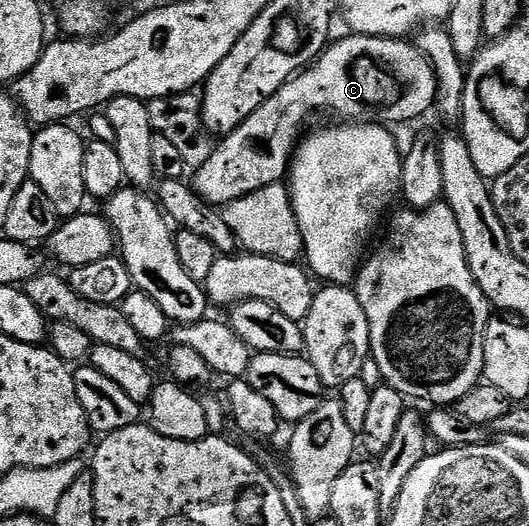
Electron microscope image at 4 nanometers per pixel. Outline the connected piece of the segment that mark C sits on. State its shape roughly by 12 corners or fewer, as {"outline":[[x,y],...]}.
{"outline":[[327,44],[236,131],[192,188],[225,207],[287,176],[317,113],[402,125],[435,108],[416,46]]}

